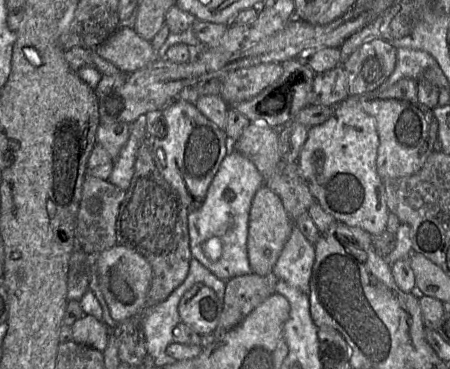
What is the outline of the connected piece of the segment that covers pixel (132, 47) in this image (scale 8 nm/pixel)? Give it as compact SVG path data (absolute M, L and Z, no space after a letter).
M119 27L95 49L102 58L125 73L134 72L158 59L150 41L142 38L131 27Z

